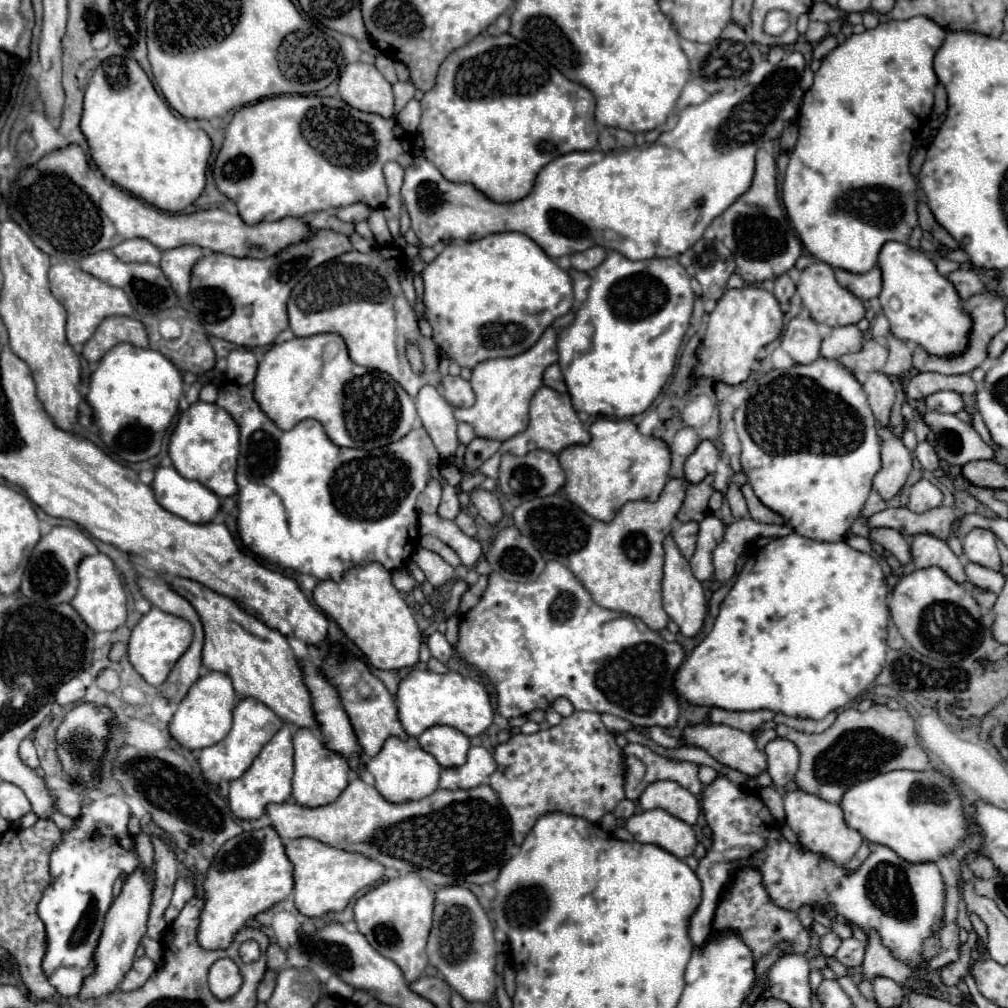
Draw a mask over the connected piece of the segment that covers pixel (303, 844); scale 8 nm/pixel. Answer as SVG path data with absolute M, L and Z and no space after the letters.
M313 838L291 840L285 848L287 848L289 860L295 866L295 874L293 874L295 906L305 916L341 912L359 890L375 884L379 878L383 878L383 872L385 872L385 866L377 864L375 860L369 860L367 856L361 856L359 852L329 848L327 844L321 844L319 840L313 840Z

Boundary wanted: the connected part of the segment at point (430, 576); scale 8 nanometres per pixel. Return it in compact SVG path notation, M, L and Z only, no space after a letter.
M419 548L415 554L413 554L413 560L417 562L417 566L425 572L427 580L435 586L435 588L441 588L443 584L447 584L449 580L455 578L455 570L445 562L441 560L441 556L437 556L437 552L429 552L425 548Z

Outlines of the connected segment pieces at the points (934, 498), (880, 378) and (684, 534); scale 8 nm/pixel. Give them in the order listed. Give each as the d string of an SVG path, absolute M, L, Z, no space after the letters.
M919 480L917 484L911 486L911 492L909 492L909 504L907 508L911 512L927 512L931 508L937 508L941 506L943 502L943 494L937 486L933 486L929 480Z
M883 372L869 374L869 380L863 384L863 390L869 396L869 404L875 414L877 424L889 426L889 416L895 404L895 388L891 380Z
M685 522L679 524L677 530L673 532L675 544L681 550L681 554L689 560L695 552L695 542L697 542L697 532L699 532L699 524L697 522Z

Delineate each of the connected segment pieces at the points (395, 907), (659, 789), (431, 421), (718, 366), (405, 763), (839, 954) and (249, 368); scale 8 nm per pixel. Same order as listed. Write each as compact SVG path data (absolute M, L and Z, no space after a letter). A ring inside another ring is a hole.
M411 872L393 880L385 880L383 884L361 896L353 906L359 932L379 954L387 956L403 970L403 976L409 984L421 978L427 968L425 944L433 920L433 902L435 894L431 892L431 888L419 874Z
M669 780L649 784L639 798L639 806L643 810L661 808L671 816L685 820L687 824L695 824L699 818L697 798L689 790L681 788L677 782L669 782Z
M433 386L421 388L415 404L421 424L429 432L429 438L433 440L437 452L441 452L441 460L453 460L455 450L459 446L457 420L453 416L453 408Z
M743 286L739 290L727 290L709 314L705 340L697 350L699 366L695 376L711 376L727 384L741 384L749 378L751 368L757 360L757 352L773 342L783 328L783 312L777 298L761 286ZM765 302L765 308L761 306Z
M391 736L389 740L385 740L381 752L367 762L367 772L371 772L371 776L375 778L375 788L381 792L381 796L389 802L399 804L409 800L421 800L433 794L439 788L441 766L429 752L425 752L417 744L417 738L401 740Z
M847 938L841 942L841 946L835 952L835 958L847 966L847 968L855 968L861 966L863 962L863 954L865 954L865 944L855 940L855 938Z
M235 348L227 356L225 374L235 384L251 384L257 374L257 358L249 350Z

